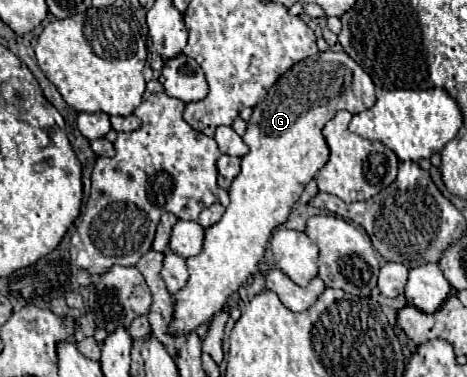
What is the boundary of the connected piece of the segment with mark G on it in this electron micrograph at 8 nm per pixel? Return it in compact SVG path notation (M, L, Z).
M327 50L327 52L317 52L315 56L311 56L311 58L305 58L305 60L301 60L301 62L297 62L295 66L291 66L277 82L275 82L275 86L269 90L269 94L267 94L267 98L259 104L259 106L255 106L253 108L253 118L251 118L251 122L247 124L247 132L245 132L245 136L243 136L243 142L249 146L249 154L247 156L243 156L241 158L241 174L233 180L233 184L231 184L231 190L229 190L229 196L231 196L231 204L227 206L227 210L225 210L225 214L223 214L223 218L217 222L217 224L213 224L211 228L207 228L205 230L205 244L203 244L203 252L199 254L199 256L193 256L193 258L189 258L187 260L187 268L189 268L189 280L187 280L187 284L185 284L185 288L181 288L173 298L175 298L175 316L173 316L173 320L171 320L171 326L169 326L169 330L173 332L173 334L189 334L191 330L197 330L201 324L205 324L205 322L209 322L221 308L223 308L223 304L225 304L225 300L233 294L233 292L237 292L243 284L245 284L245 280L251 276L251 274L255 274L259 268L257 268L257 264L261 262L261 258L263 258L263 254L265 254L265 250L267 250L267 242L269 242L269 236L271 236L271 232L277 228L277 224L285 224L287 222L287 218L289 218L289 212L291 212L291 206L299 200L299 196L301 196L301 192L305 190L305 184L327 164L327 160L329 160L329 148L327 148L327 142L325 142L325 138L323 138L323 126L325 126L325 122L327 120L331 120L333 116L335 116L335 112L341 108L341 110L347 110L347 112L351 112L351 114L355 114L355 112L363 112L363 110L369 110L371 106L375 104L375 84L371 82L371 78L369 78L369 74L349 56L349 54L345 54L345 52L333 52L333 50Z

